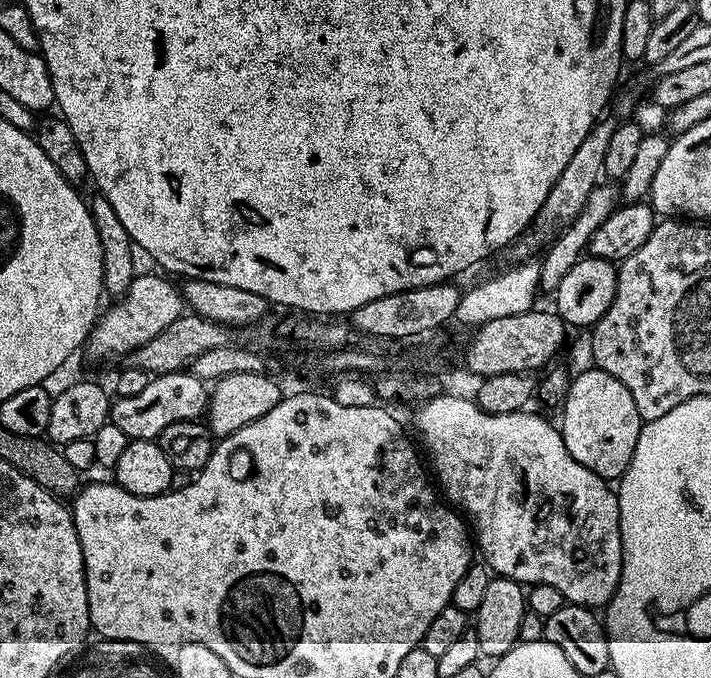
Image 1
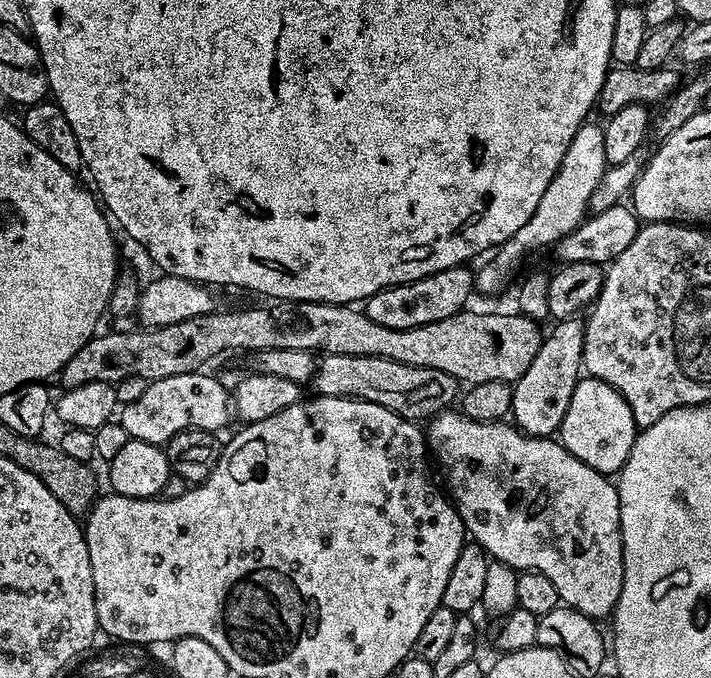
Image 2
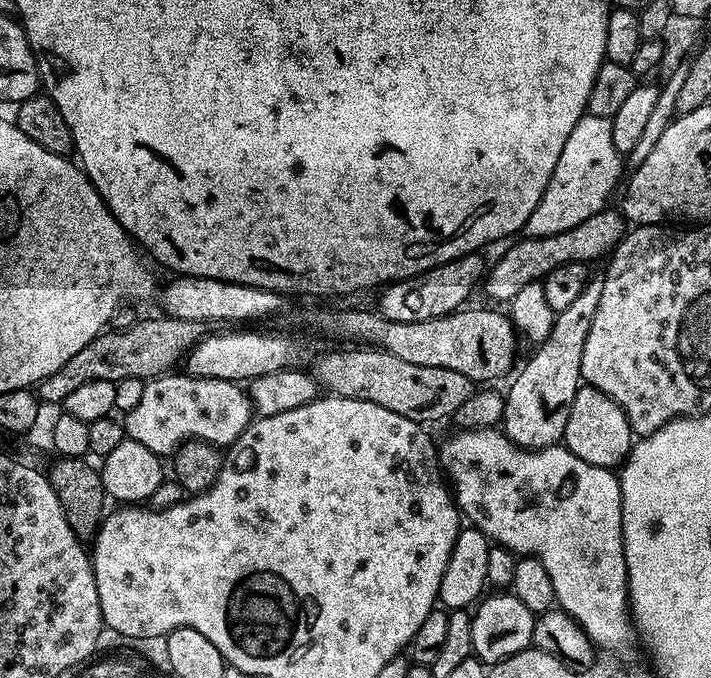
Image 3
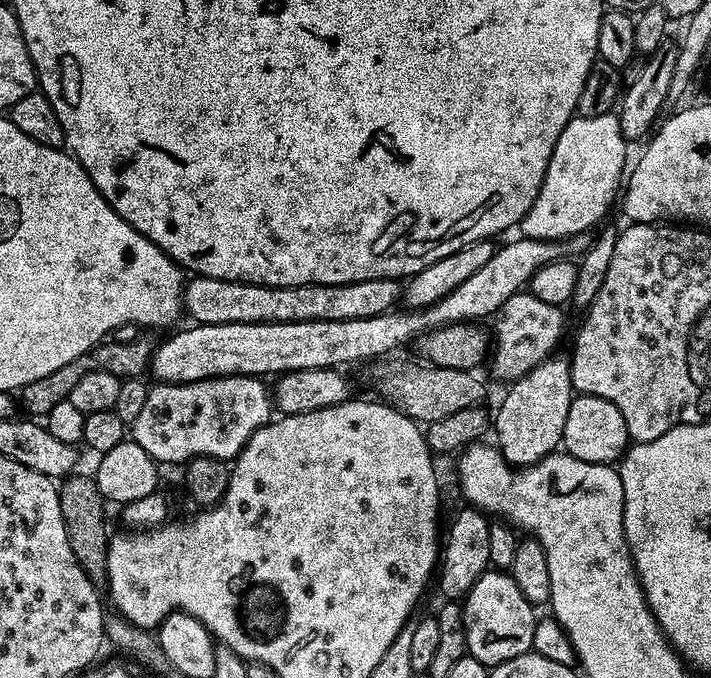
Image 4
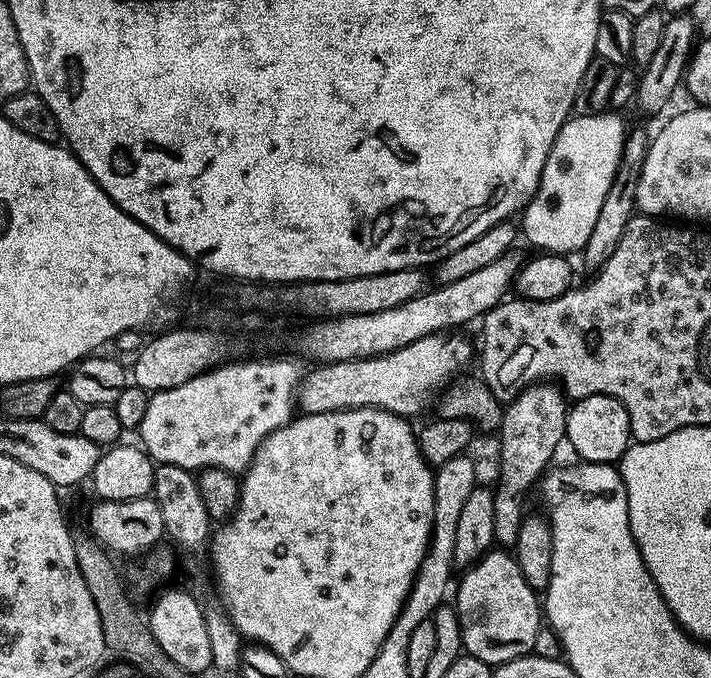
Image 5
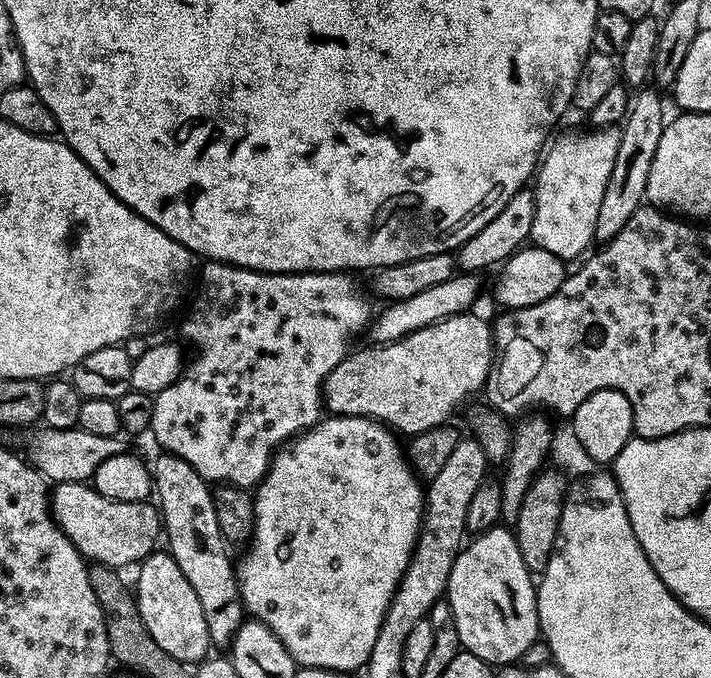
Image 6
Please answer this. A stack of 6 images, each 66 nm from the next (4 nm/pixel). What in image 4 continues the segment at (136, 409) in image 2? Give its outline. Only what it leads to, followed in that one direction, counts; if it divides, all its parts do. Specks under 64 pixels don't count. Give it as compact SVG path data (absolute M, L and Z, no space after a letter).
M219 376L213 380L190 382L189 384L157 383L149 387L148 397L142 405L142 410L130 424L130 439L157 465L183 465L195 456L212 456L215 460L231 462L243 450L246 442L263 424L274 416L274 396L263 379L259 376Z

